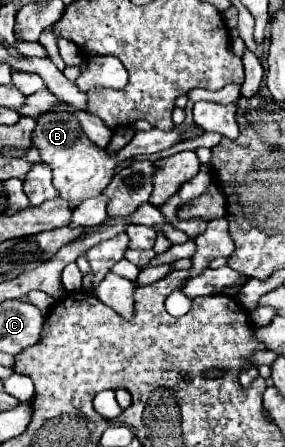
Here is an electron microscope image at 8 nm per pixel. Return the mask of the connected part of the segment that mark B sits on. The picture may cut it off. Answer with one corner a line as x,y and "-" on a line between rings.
55,106
55,110
47,110
47,114
41,114
37,120
37,126
31,134
33,146
39,150
41,160
47,162
53,168
53,186
59,192
59,198
67,200
71,208
79,206
79,202
99,196
111,182
115,168
125,162
127,158
139,156
139,154
155,154
161,152
169,146
173,146
175,142
179,142
179,132
177,130
159,130
159,128
151,128
147,132
135,132
135,136
131,138
129,144
125,144
121,150
117,150
115,154
109,154
105,148
99,148
97,144
93,144
85,132
81,130
79,120
73,116
71,106

